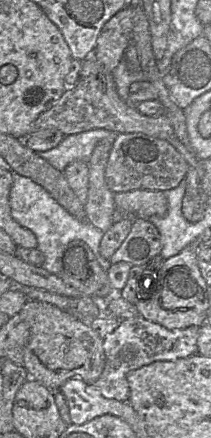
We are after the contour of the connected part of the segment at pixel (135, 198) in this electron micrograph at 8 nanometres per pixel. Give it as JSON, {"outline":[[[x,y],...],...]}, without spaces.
{"outline":[[[133,190],[114,194],[116,210],[133,219],[146,219],[151,216],[163,216],[168,210],[165,192],[151,190]]]}

